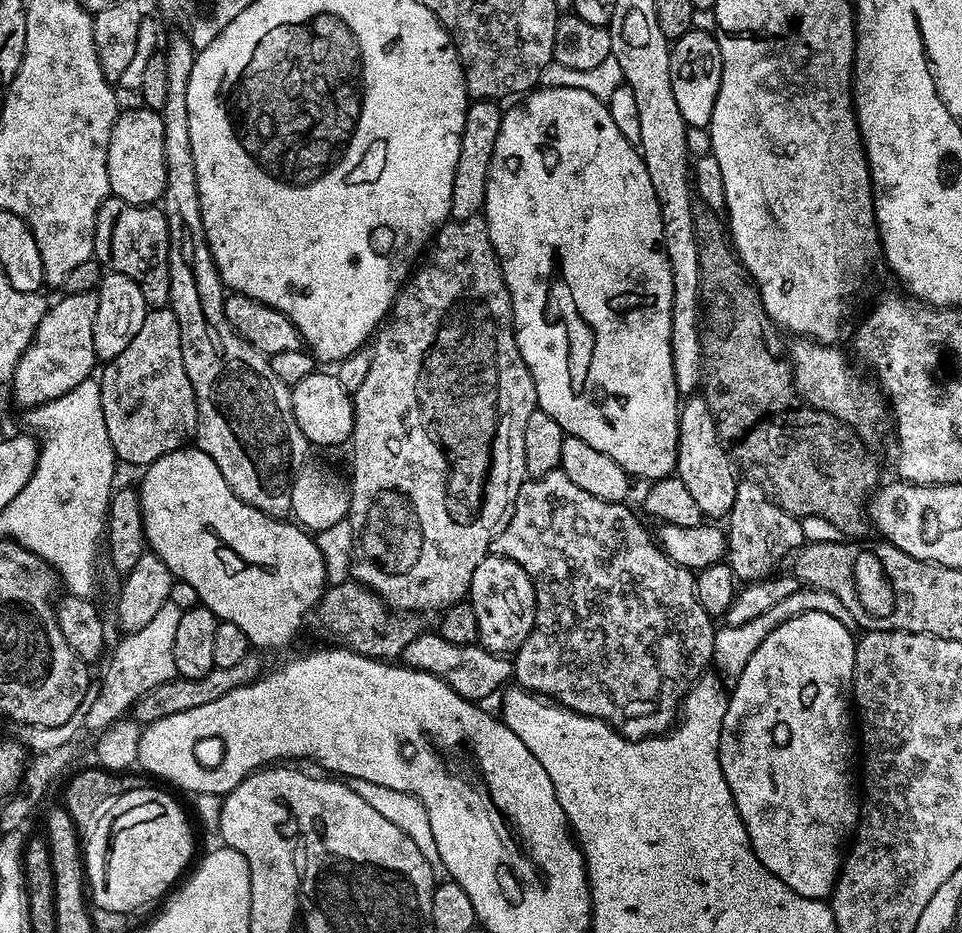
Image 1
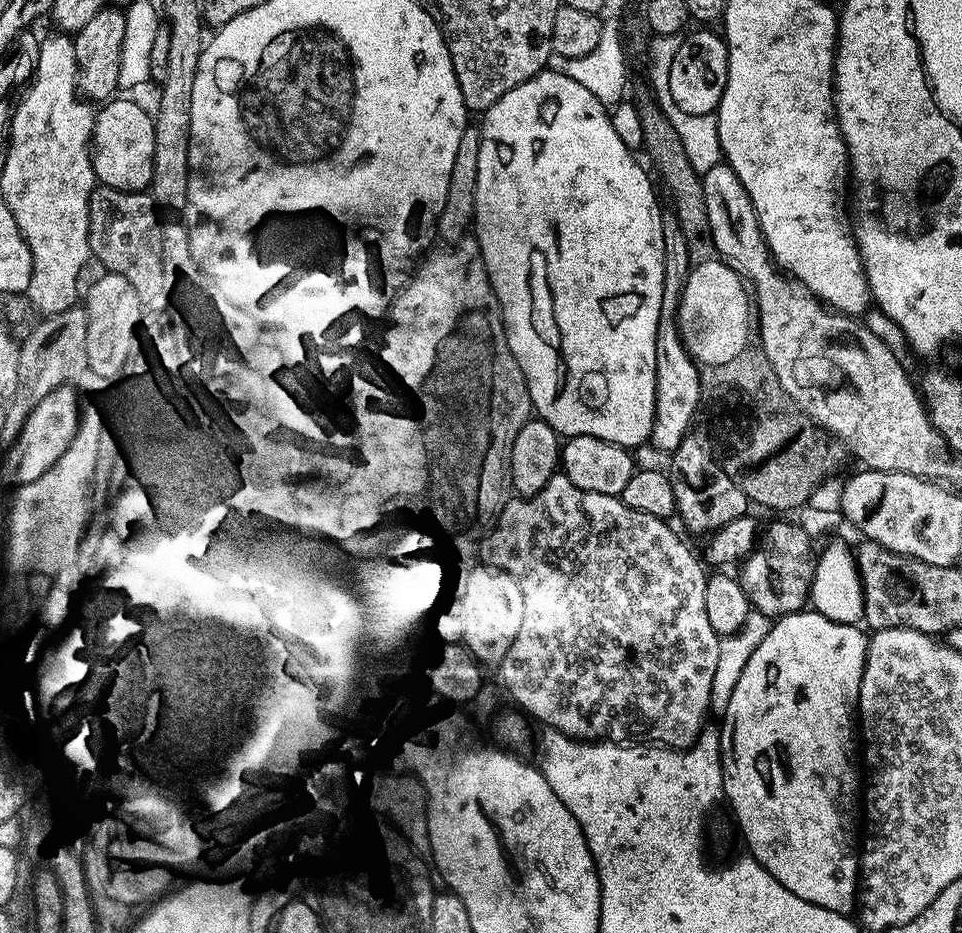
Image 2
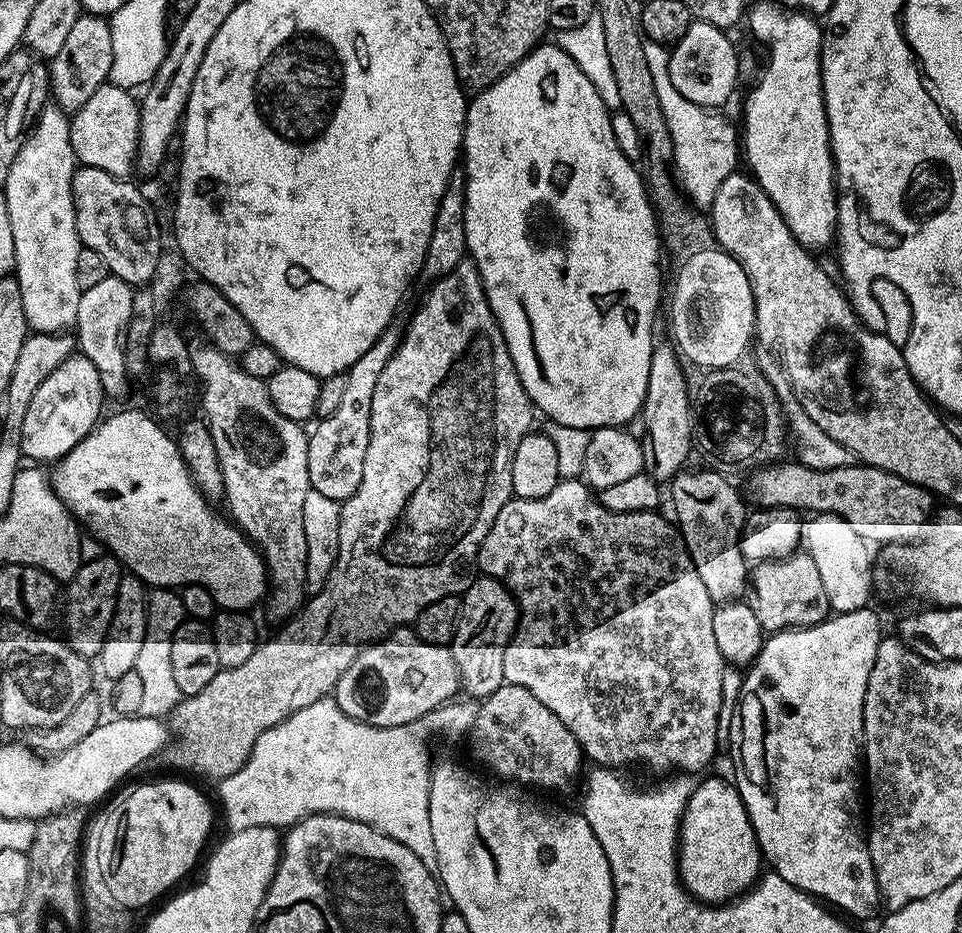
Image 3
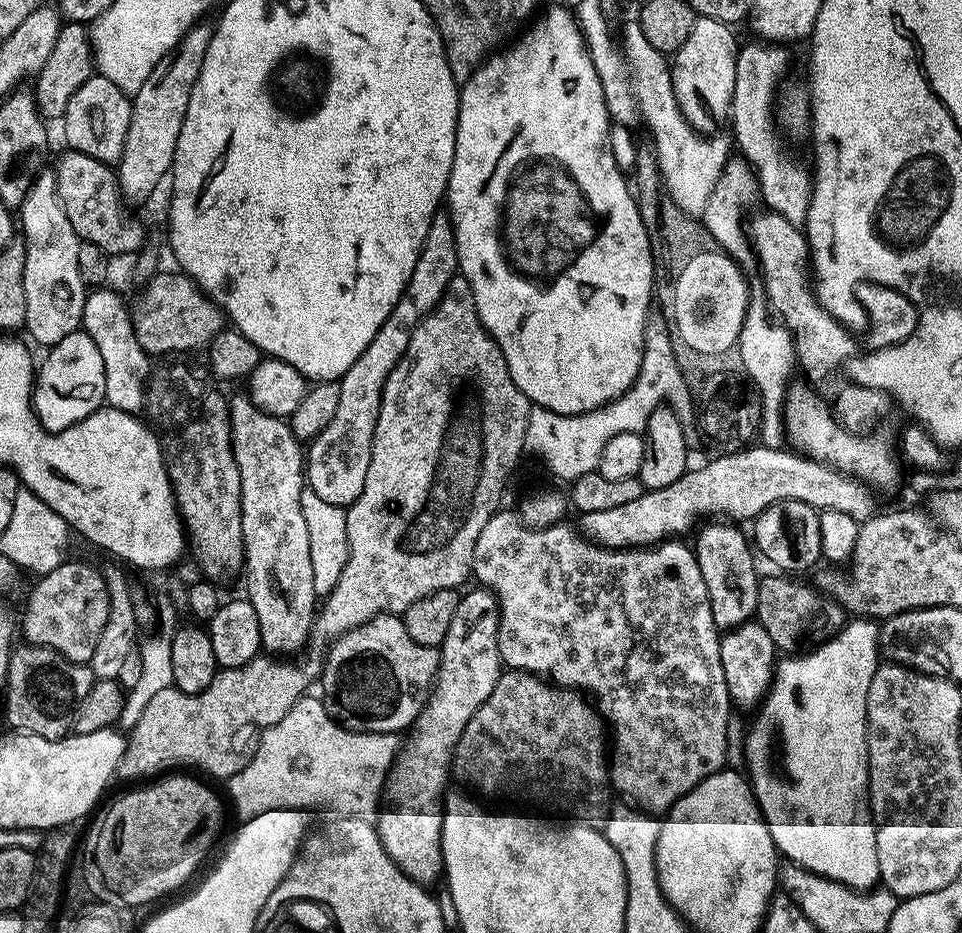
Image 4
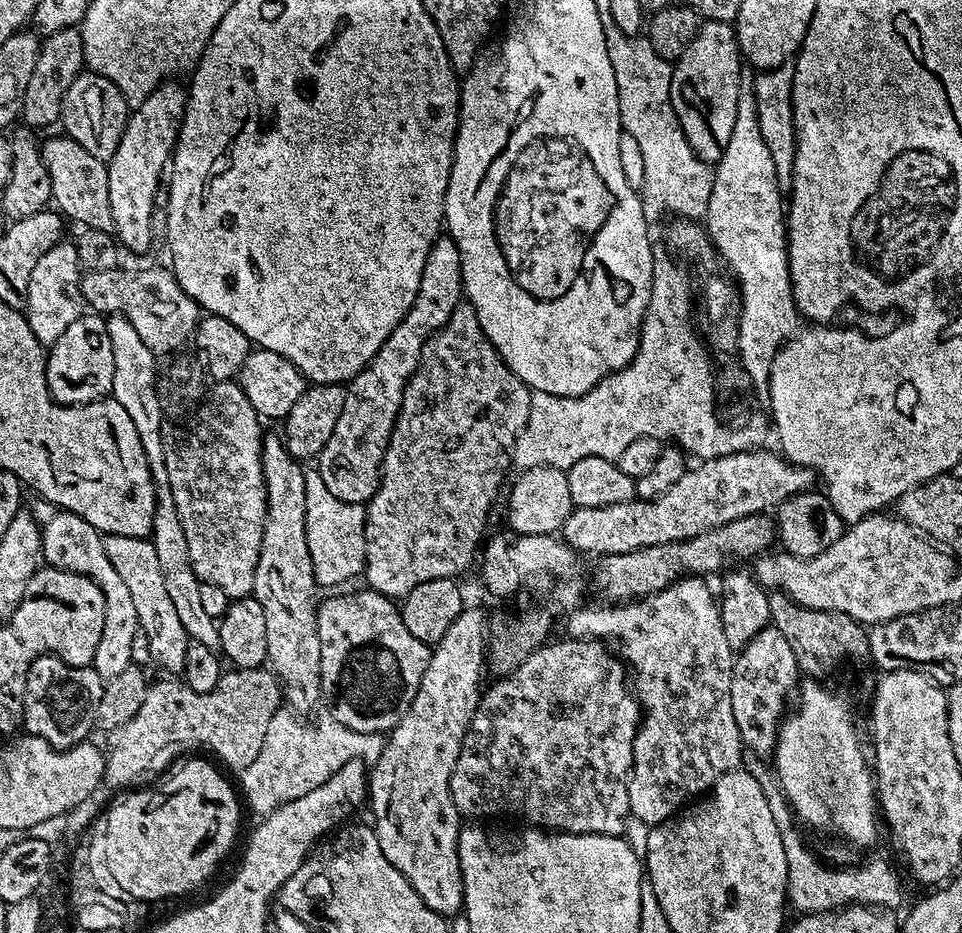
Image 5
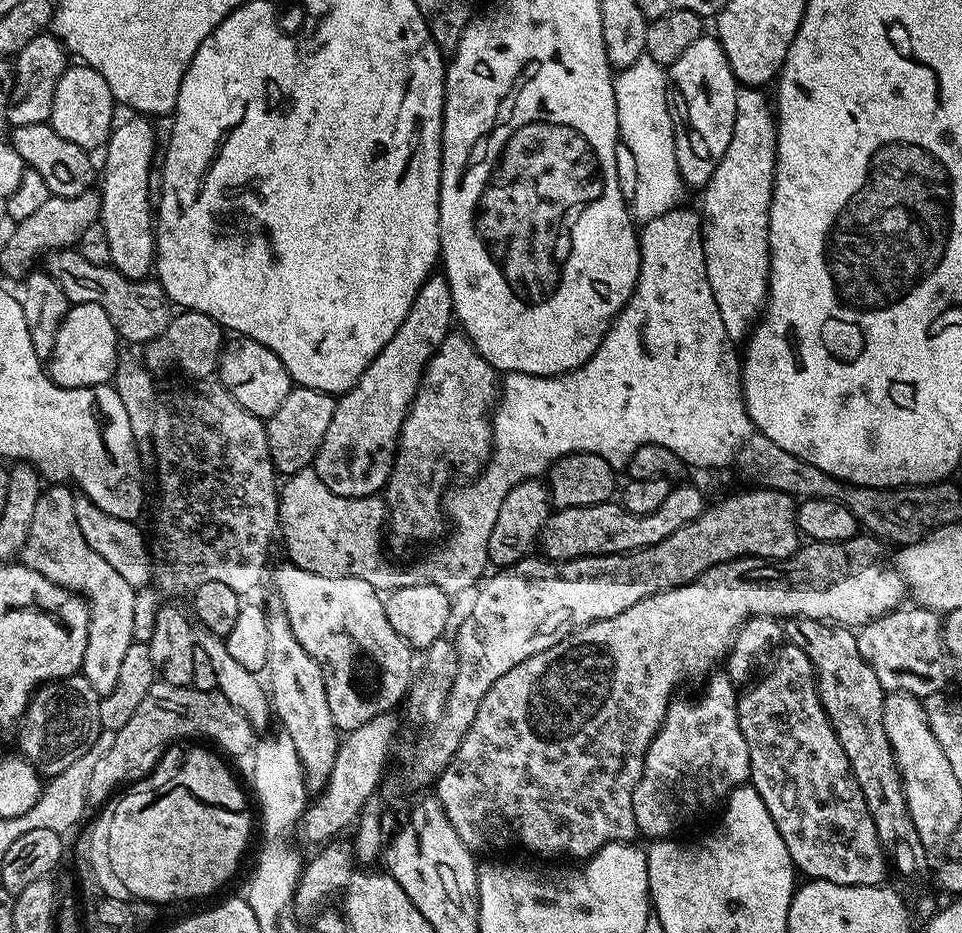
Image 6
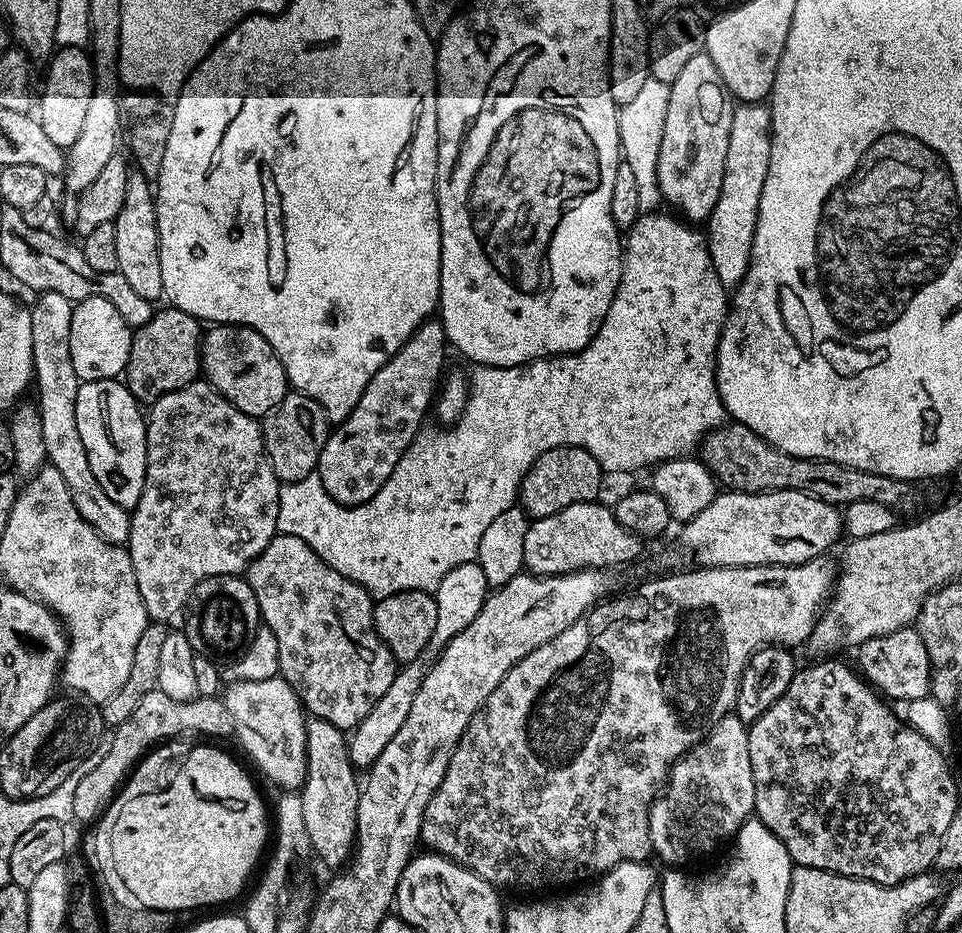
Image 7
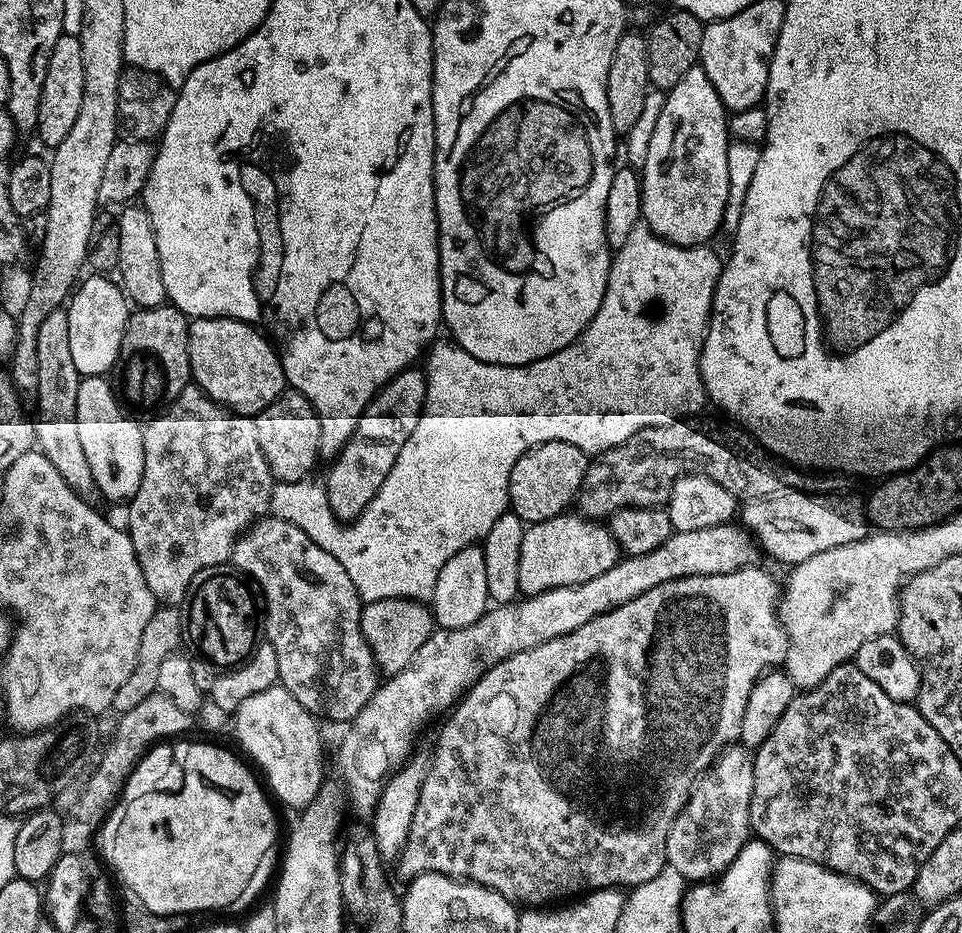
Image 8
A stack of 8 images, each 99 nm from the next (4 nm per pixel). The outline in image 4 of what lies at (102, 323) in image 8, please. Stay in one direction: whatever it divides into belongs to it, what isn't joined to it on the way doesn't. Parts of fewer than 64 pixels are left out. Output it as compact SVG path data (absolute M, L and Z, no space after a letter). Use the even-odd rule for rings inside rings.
M83 330L66 334L62 342L47 349L44 365L39 365L32 389L32 409L47 432L61 432L94 414L105 403L106 374L102 354L94 346L94 338Z

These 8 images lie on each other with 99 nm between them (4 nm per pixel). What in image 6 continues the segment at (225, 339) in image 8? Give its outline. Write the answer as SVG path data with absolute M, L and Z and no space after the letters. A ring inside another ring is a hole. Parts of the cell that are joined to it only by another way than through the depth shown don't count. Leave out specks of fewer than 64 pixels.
M249 336L232 338L225 343L224 350L220 354L220 366L218 369L218 379L250 410L250 414L267 418L286 402L286 394L294 386L292 376L286 370L282 358L274 350L262 346L262 342L252 340Z

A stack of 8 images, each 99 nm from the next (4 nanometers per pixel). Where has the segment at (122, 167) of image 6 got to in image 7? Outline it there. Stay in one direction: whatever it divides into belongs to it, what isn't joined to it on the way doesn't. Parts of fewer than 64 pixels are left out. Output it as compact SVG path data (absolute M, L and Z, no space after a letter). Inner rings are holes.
M140 171L128 173L126 196L122 198L122 208L114 221L114 239L118 266L116 271L126 278L126 283L142 298L156 302L164 296L162 286L162 262L160 261L160 235L156 225L156 201L154 188Z

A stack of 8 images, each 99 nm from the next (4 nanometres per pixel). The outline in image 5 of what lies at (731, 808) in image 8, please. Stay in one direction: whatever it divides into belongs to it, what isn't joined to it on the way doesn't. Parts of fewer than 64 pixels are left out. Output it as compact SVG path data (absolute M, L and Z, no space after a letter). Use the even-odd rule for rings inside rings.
M504 530L501 536L491 536L487 537L479 557L480 576L490 595L512 596L519 588L529 588L538 596L543 592L552 592L553 598L560 600L562 607L572 608L568 612L569 637L591 638L601 642L613 640L620 647L620 656L625 660L623 663L630 672L632 667L636 675L634 695L640 701L642 715L640 728L634 738L632 775L628 777L628 810L631 819L640 820L649 826L671 821L685 805L703 797L714 787L722 774L741 767L742 745L738 722L734 722L734 709L730 707L734 650L726 642L726 634L722 634L718 600L713 589L712 592L708 589L704 581L707 579L703 575L685 575L653 596L641 596L604 606L608 608L599 608L596 604L584 604L576 608L580 604L584 584L586 588L586 576L580 573L581 557L575 549L555 535L517 536Z

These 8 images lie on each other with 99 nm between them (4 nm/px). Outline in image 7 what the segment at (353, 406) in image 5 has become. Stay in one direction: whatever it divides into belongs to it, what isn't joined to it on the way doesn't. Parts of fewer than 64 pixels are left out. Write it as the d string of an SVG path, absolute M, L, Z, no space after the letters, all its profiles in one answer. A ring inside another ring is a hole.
M429 318L418 325L408 341L384 363L382 370L378 370L374 378L370 378L366 390L362 390L362 398L358 398L358 406L354 406L346 419L329 431L326 446L322 446L320 460L316 463L316 472L322 486L326 486L330 498L334 498L337 504L364 504L374 498L378 490L382 490L386 478L390 478L394 466L398 466L402 454L421 431L420 423L423 422L424 415L433 407L434 397L445 371L444 348L446 349L446 337L439 319Z

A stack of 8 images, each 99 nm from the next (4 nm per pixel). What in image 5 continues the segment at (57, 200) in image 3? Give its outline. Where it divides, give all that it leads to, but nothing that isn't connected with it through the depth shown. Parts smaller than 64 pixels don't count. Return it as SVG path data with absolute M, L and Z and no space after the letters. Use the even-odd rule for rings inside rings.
M72 242L55 244L50 250L46 250L46 254L42 254L42 258L38 258L38 262L34 262L23 311L27 315L30 330L34 330L34 338L38 338L41 346L51 346L58 342L66 326L70 326L70 322L82 315L84 295L80 292L81 275L76 246Z

